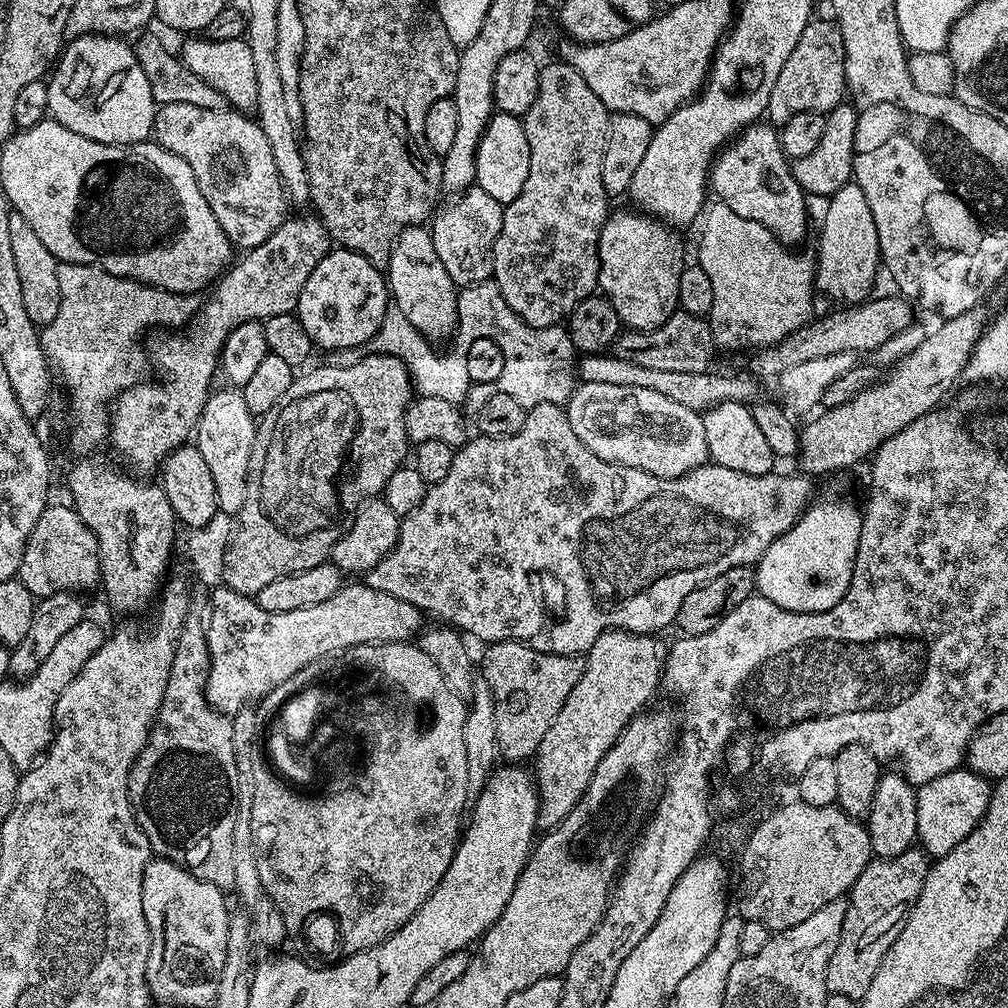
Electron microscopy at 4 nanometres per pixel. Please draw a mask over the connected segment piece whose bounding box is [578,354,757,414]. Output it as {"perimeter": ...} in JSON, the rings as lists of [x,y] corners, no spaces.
{"perimeter":[[[584,354],[578,360],[578,376],[583,383],[606,382],[610,386],[642,386],[646,390],[655,390],[658,394],[672,399],[673,402],[678,402],[678,406],[686,406],[686,410],[694,410],[701,414],[722,402],[748,404],[757,399],[757,381],[751,375],[712,375],[711,371],[698,374],[677,374],[674,370],[650,370],[646,366],[637,366],[635,362],[626,362],[615,354]]]}

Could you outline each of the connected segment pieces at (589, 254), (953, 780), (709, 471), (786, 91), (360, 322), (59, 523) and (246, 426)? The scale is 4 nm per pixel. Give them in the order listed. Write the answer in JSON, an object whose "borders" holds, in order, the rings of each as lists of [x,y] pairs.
{"borders":[[[[563,62],[556,64],[545,63],[540,70],[538,78],[538,98],[534,98],[534,106],[522,117],[524,129],[526,130],[526,142],[530,142],[530,174],[526,174],[526,182],[522,185],[522,194],[514,198],[514,202],[504,205],[504,217],[502,218],[502,228],[498,238],[494,242],[492,251],[492,278],[495,280],[499,289],[502,290],[502,296],[506,299],[506,304],[527,325],[535,328],[550,328],[559,325],[572,312],[574,306],[580,301],[584,301],[590,295],[593,295],[598,288],[598,270],[600,269],[600,259],[598,258],[598,242],[602,234],[602,226],[608,220],[610,215],[610,197],[606,186],[602,186],[602,154],[606,154],[606,138],[608,137],[608,107],[586,86],[582,74],[574,70],[574,66]]],[[[966,766],[934,778],[934,782],[926,782],[916,788],[916,805],[918,806],[918,830],[916,838],[919,847],[929,857],[939,858],[950,854],[962,838],[970,835],[982,822],[986,810],[990,806],[993,785],[989,777],[979,776]]],[[[539,404],[528,409],[526,423],[522,425],[522,430],[518,430],[518,434],[510,434],[506,438],[477,435],[456,449],[454,463],[446,478],[431,485],[426,498],[422,498],[422,502],[410,515],[401,519],[396,545],[386,558],[382,558],[382,562],[378,562],[378,566],[366,573],[366,583],[374,590],[382,590],[382,594],[410,602],[421,613],[428,615],[429,612],[440,619],[437,621],[469,637],[477,636],[488,644],[517,640],[539,652],[553,652],[559,656],[587,654],[590,646],[594,646],[603,632],[610,632],[614,628],[645,634],[660,634],[663,633],[663,628],[671,629],[676,622],[678,606],[682,606],[690,590],[702,586],[710,578],[734,566],[755,565],[772,540],[777,540],[786,534],[786,530],[795,526],[814,496],[813,477],[807,474],[779,476],[778,472],[773,470],[764,476],[755,476],[709,462],[678,478],[658,478],[654,474],[646,474],[646,470],[634,470],[634,466],[622,466],[598,458],[594,450],[590,450],[576,437],[567,411],[561,405]]],[[[831,19],[808,21],[806,30],[802,30],[802,38],[798,38],[798,46],[786,58],[786,66],[782,66],[782,74],[778,74],[778,82],[774,82],[774,90],[770,94],[767,119],[773,125],[783,126],[794,118],[794,114],[803,112],[823,112],[825,114],[837,108],[846,96],[847,82],[844,67],[844,43],[840,29]]],[[[333,247],[314,266],[310,278],[306,278],[306,286],[302,286],[300,297],[296,299],[295,315],[299,316],[302,326],[306,326],[306,334],[310,334],[313,345],[331,350],[341,348],[359,349],[360,344],[367,345],[377,330],[382,326],[382,318],[390,307],[390,293],[386,276],[379,268],[375,268],[361,252],[351,252],[349,248]]],[[[49,503],[38,518],[22,554],[18,578],[36,598],[52,596],[55,592],[79,593],[80,588],[97,587],[100,578],[98,542],[76,509],[64,504]]],[[[231,386],[209,392],[206,406],[196,423],[194,443],[214,478],[216,506],[228,518],[235,517],[246,502],[246,478],[250,470],[250,450],[254,450],[257,417],[250,414],[243,391]]]]}

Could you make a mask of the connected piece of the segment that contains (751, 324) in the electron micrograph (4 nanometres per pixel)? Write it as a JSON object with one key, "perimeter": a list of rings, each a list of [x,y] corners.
{"perimeter":[[[716,202],[703,213],[704,229],[700,232],[700,260],[698,266],[706,270],[714,286],[714,306],[710,313],[712,337],[717,349],[769,348],[782,338],[794,334],[802,325],[813,319],[814,264],[804,256],[795,256],[791,247],[777,240],[773,232],[758,222],[738,218],[730,206]]]}

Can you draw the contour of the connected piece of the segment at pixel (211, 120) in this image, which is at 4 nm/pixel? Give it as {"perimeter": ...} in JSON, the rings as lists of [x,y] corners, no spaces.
{"perimeter":[[[187,102],[161,104],[156,109],[154,140],[166,150],[178,154],[178,158],[194,170],[194,178],[198,178],[198,186],[206,202],[210,202],[214,218],[218,218],[218,226],[222,226],[226,238],[237,249],[247,250],[266,242],[266,238],[270,238],[274,229],[286,219],[286,193],[278,166],[274,166],[270,142],[266,142],[266,134],[262,134],[259,123],[251,115],[235,110],[202,110],[202,106],[189,106]]]}

